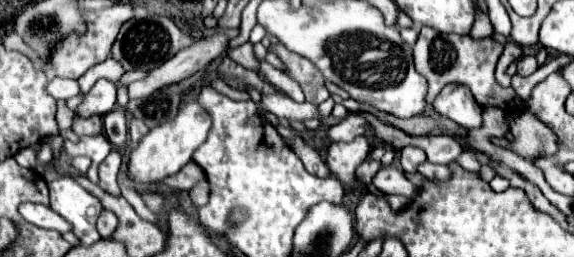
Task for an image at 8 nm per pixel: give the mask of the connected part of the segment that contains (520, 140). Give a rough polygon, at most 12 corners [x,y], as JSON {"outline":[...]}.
{"outline":[[528,110],[510,115],[513,140],[496,145],[524,156],[554,154],[554,134]]}

